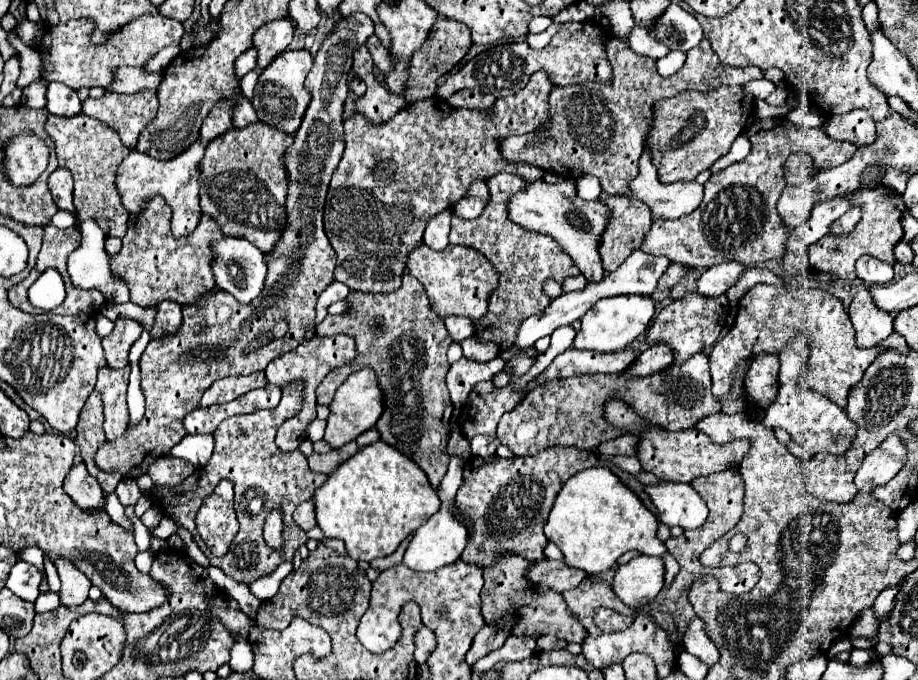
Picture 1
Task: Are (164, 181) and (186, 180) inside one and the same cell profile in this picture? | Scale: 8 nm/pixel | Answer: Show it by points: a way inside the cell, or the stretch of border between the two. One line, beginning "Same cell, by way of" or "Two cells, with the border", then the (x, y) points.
Same cell, by way of (175, 177)

